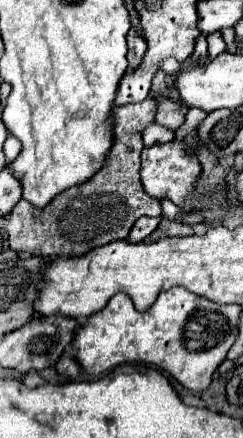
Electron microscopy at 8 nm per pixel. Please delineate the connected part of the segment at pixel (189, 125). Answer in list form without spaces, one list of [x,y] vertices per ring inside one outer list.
[[[190,108],[190,110],[188,110],[188,114],[186,114],[186,124],[182,126],[182,130],[178,130],[178,132],[176,132],[178,140],[182,140],[184,136],[188,136],[188,132],[196,130],[196,128],[198,128],[198,124],[202,124],[202,120],[204,120],[206,116],[208,116],[208,114],[206,114],[204,110],[200,110],[200,108]]]

